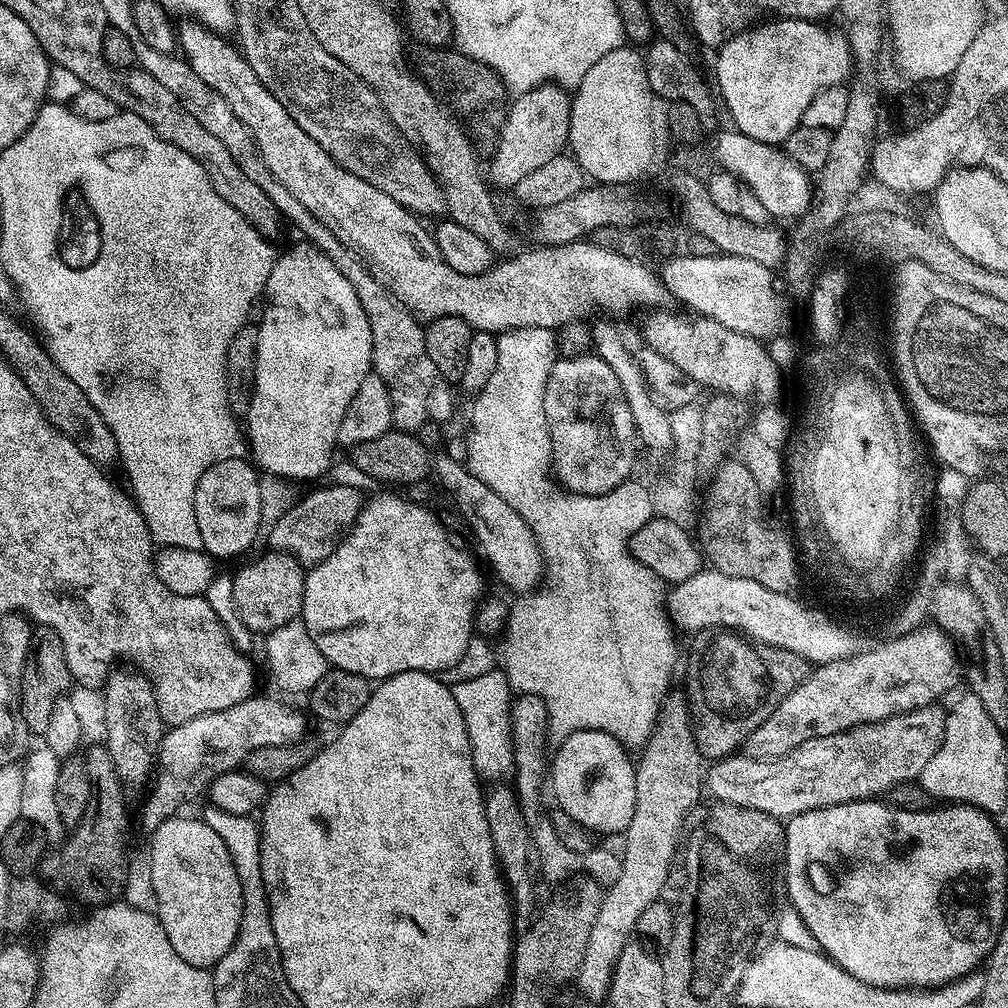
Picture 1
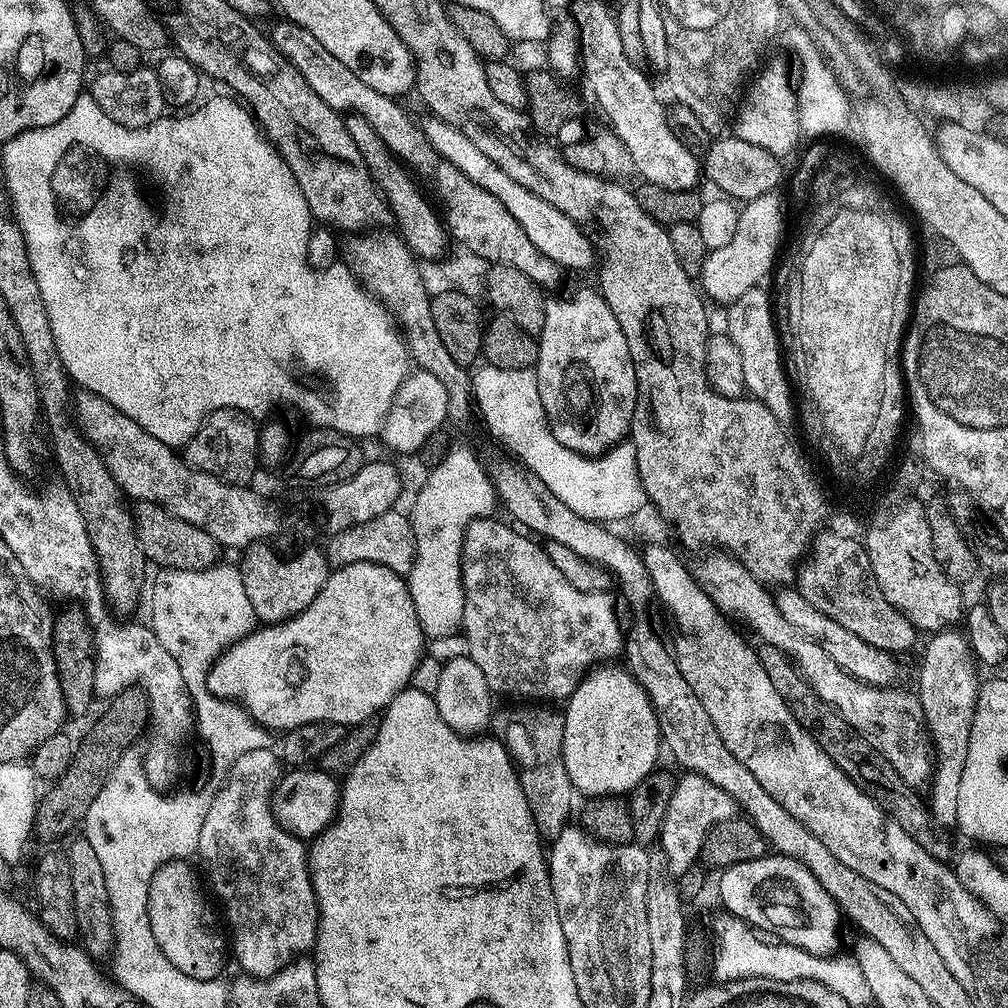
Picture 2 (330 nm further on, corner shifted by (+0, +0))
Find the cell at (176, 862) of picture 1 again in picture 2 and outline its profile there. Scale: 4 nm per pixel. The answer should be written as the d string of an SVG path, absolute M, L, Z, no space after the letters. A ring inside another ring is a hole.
M183 859L172 860L156 872L148 887L148 921L150 930L154 930L154 942L158 942L162 954L166 954L166 958L170 958L170 962L178 966L182 974L195 980L212 982L224 968L226 940L222 932L220 937L220 932L216 929L218 916L217 913L216 916L212 913L212 908L208 905L209 897L202 884L200 889L188 864L191 863Z

